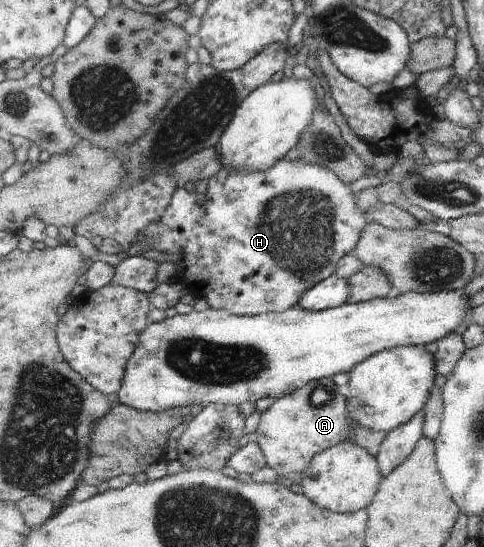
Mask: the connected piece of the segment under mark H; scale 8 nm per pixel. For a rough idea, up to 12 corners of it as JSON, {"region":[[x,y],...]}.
{"region":[[223,168],[138,235],[210,308],[281,313],[369,219],[333,170]]}

